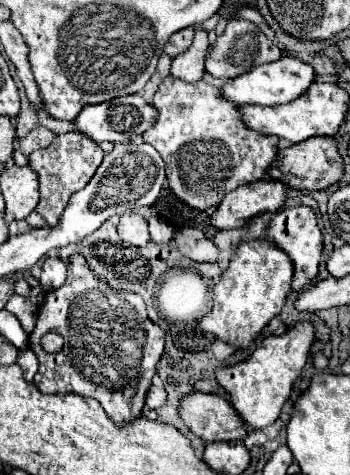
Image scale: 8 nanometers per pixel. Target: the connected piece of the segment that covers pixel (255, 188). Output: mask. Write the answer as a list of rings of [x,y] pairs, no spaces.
[[[260,180],[246,186],[240,186],[218,204],[212,214],[212,226],[218,230],[234,228],[236,220],[250,220],[264,212],[276,212],[286,202],[288,186],[280,184],[280,180]]]

